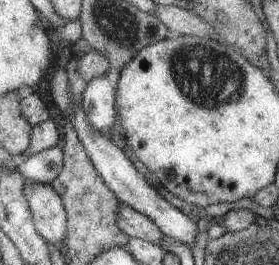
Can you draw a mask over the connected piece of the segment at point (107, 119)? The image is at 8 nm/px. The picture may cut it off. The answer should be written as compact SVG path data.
M105 74L86 81L81 95L81 107L92 128L109 137L109 129L115 127L114 90Z

